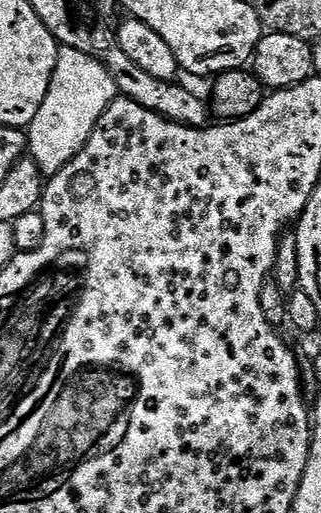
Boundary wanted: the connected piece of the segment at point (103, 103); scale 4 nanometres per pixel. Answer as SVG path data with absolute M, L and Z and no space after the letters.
M60 48L57 55L57 67L53 67L53 79L49 83L49 91L45 95L45 103L37 111L33 123L29 127L29 157L37 163L39 170L50 175L70 163L83 150L89 135L93 135L93 127L97 127L97 119L116 100L117 90L109 71L99 61L91 60L89 55L81 55L76 49Z

